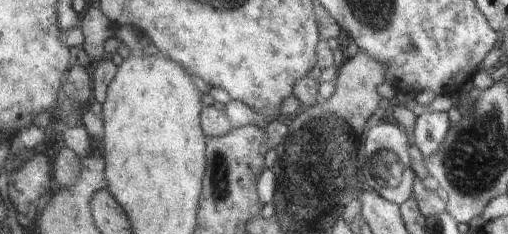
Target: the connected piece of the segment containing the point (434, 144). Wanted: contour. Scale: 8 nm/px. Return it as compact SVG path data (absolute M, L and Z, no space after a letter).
M446 112L423 113L417 116L414 128L414 144L424 157L432 156L443 145L449 131L449 118Z

